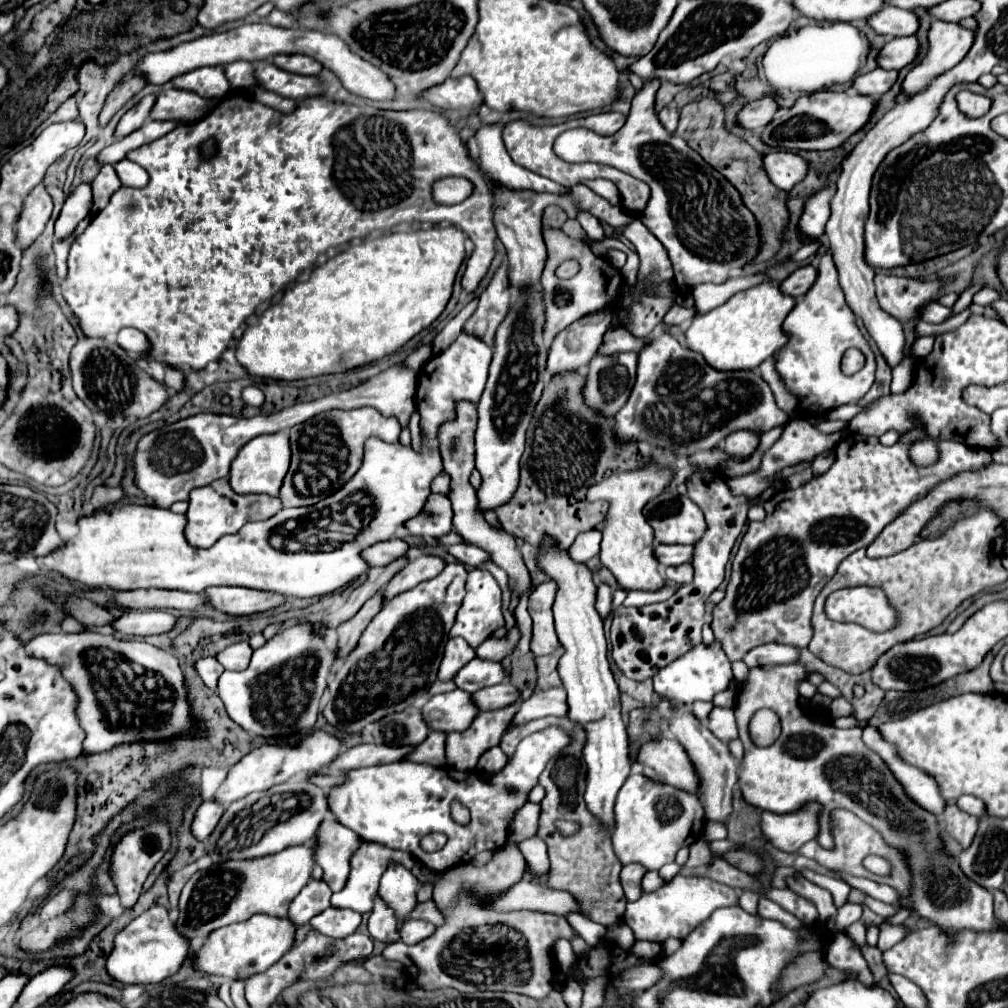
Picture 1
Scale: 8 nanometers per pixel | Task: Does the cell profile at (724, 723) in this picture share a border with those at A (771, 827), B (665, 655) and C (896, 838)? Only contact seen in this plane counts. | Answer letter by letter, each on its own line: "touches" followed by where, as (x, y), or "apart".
A: apart
B: apart
C: touches (735, 723)

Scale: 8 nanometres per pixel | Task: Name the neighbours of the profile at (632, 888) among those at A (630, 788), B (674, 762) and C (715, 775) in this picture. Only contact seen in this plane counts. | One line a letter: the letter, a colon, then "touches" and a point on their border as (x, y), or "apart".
A: touches (636, 863)
B: apart
C: apart

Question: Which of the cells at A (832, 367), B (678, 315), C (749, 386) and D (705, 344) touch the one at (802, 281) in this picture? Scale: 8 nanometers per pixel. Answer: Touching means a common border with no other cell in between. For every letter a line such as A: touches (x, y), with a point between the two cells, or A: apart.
A: touches (812, 284)
B: apart
C: apart
D: touches (785, 293)

